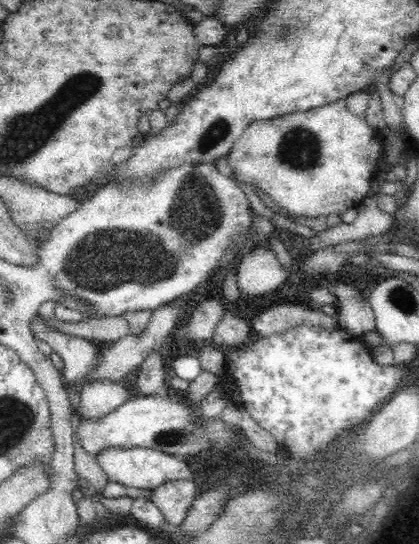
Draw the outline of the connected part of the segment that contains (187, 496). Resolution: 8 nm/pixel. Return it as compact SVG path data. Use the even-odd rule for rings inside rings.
M181 479L180 481L168 481L151 491L151 500L156 504L170 527L182 523L196 496L196 484Z

